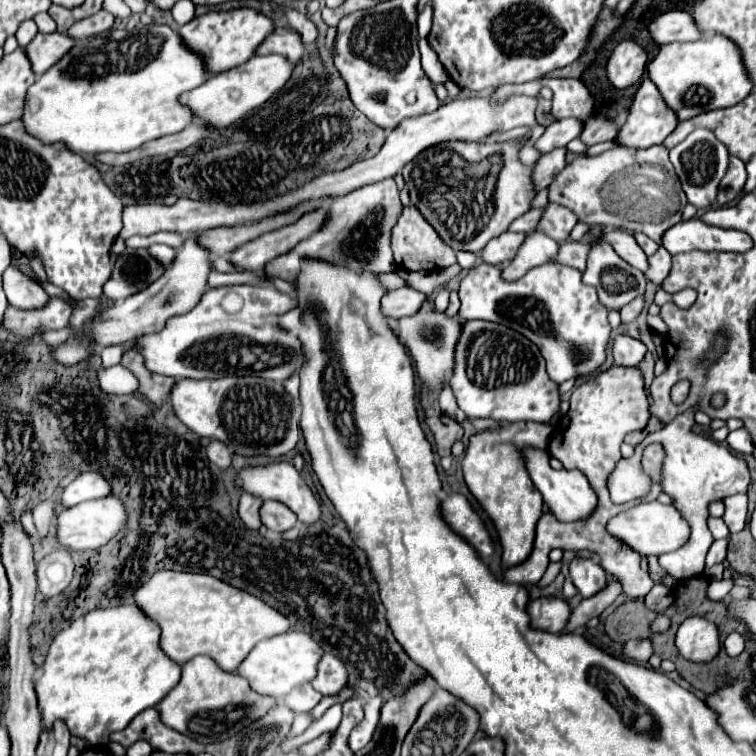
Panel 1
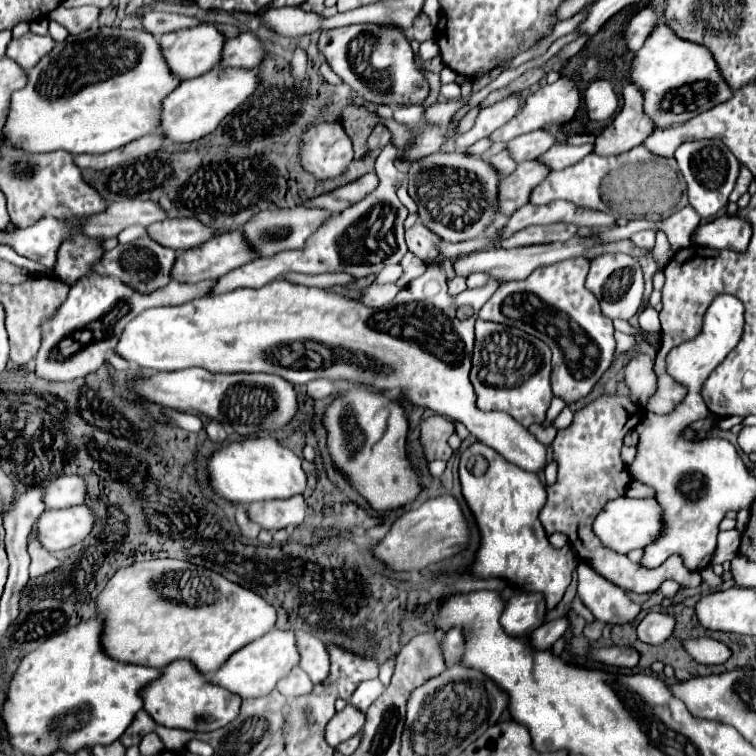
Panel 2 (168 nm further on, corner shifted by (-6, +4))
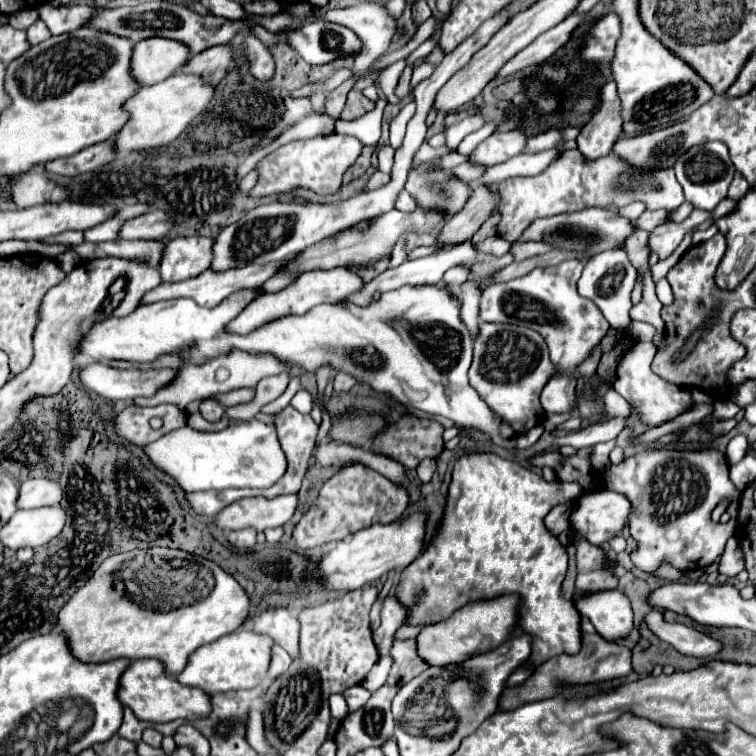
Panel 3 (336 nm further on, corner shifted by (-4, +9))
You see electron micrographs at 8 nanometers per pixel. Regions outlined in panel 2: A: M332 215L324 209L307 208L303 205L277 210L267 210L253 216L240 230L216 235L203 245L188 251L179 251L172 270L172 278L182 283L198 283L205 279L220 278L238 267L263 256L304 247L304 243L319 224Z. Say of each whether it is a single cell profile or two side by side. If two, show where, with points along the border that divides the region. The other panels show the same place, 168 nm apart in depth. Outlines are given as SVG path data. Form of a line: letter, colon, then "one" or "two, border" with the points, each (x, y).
A: two, border (241, 229), (244, 236), (257, 249), (260, 257)

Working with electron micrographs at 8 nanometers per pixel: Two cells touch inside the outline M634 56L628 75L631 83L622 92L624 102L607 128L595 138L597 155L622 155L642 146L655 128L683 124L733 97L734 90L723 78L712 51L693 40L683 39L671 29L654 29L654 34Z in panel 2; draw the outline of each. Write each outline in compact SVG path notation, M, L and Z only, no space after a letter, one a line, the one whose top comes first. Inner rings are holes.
M654 29L654 34L634 56L628 78L642 88L645 111L656 128L683 124L733 97L734 90L723 78L712 51L693 40L683 39L671 29Z
M628 84L622 92L623 104L607 128L595 138L595 153L601 156L616 156L642 146L655 131L654 120L644 108L645 96L642 88Z

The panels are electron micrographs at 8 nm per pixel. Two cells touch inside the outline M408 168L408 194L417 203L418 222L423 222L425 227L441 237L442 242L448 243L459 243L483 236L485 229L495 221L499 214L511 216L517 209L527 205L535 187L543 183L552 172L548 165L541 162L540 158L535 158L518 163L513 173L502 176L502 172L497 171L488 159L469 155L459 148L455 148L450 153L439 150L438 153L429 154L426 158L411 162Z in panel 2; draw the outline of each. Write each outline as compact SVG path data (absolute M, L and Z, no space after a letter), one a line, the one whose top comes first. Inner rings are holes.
M455 148L450 153L439 150L438 153L429 154L426 158L411 162L408 168L408 194L417 203L418 222L423 222L425 227L434 231L435 235L441 237L442 242L459 243L477 239L483 236L485 229L499 215L499 187L504 176L488 159L469 155L464 150Z
M540 158L518 163L517 169L504 176L499 187L499 214L511 216L530 202L535 187L543 183L552 170Z

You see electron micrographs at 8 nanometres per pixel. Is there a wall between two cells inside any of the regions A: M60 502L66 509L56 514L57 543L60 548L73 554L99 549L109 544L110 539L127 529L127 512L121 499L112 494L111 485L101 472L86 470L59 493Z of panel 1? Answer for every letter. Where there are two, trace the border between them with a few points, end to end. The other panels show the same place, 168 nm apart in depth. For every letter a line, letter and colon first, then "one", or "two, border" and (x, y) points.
A: two, border (111, 494), (109, 493), (100, 498), (84, 500), (66, 508)

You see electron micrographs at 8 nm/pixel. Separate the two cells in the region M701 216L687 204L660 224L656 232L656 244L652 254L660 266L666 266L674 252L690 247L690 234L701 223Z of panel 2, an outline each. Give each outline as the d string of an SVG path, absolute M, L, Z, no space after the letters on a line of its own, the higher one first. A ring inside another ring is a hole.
M687 204L681 211L673 213L660 224L660 228L667 235L671 250L676 252L690 247L690 234L701 223L701 216Z
M661 228L656 232L656 244L652 249L652 254L655 256L656 261L660 263L660 266L666 266L667 262L674 255L674 251L671 250L667 235Z

